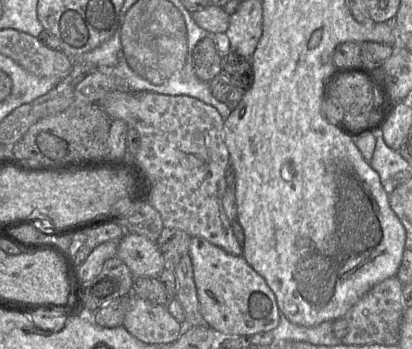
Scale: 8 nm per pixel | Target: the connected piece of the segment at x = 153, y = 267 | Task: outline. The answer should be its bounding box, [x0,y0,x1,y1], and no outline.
[116,232,165,277]

